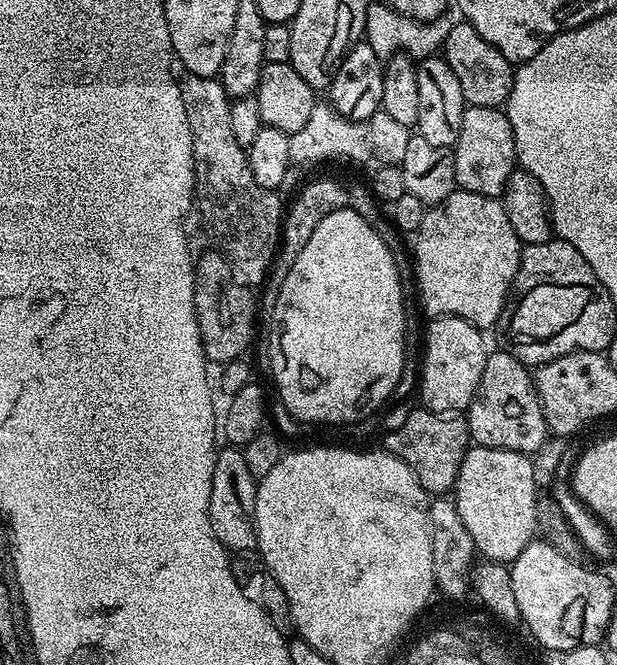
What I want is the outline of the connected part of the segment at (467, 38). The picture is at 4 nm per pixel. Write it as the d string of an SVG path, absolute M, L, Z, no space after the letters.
M467 22L453 23L442 45L442 58L454 70L458 86L462 86L465 105L473 108L500 108L507 105L514 75L513 61L508 60L497 48L490 46L474 26Z

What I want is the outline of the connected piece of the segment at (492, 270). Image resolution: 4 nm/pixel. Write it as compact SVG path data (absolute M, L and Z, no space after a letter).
M457 190L451 192L438 205L429 207L422 218L422 226L414 233L416 240L416 288L420 291L420 304L429 317L457 316L474 327L488 330L500 319L512 283L518 274L521 243L510 218L506 218L503 203L497 197L483 196Z

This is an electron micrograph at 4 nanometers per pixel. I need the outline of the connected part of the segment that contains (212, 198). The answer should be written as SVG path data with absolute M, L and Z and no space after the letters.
M186 72L179 77L177 84L190 124L216 124L210 132L212 142L204 138L204 144L198 146L198 136L192 136L196 167L195 207L198 212L200 208L200 216L209 234L216 239L215 247L234 274L234 282L243 288L256 290L259 284L265 283L276 258L276 249L280 246L280 229L286 211L285 205L280 205L281 193L254 182L246 148L238 144L231 129L230 97L221 81Z

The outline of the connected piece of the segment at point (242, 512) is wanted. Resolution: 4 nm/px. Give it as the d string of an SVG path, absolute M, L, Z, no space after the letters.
M226 446L217 453L208 517L214 536L229 552L240 554L256 548L256 485L256 478L250 474L241 449Z

